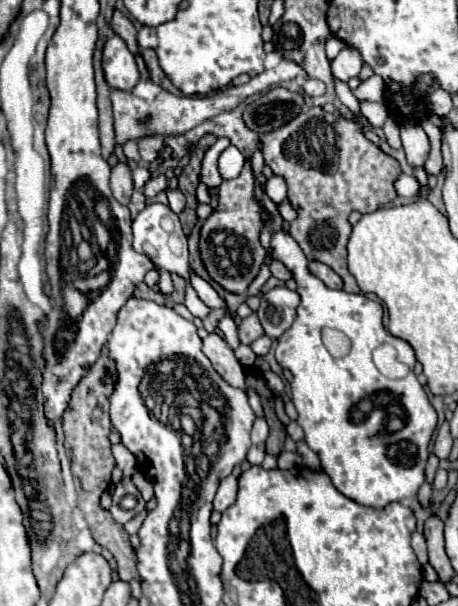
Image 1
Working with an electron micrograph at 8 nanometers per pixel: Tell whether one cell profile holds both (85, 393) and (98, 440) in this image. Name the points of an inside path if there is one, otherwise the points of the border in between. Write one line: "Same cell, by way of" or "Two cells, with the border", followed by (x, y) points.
Same cell, by way of (90, 432)

